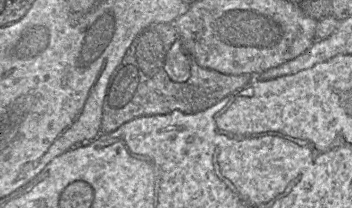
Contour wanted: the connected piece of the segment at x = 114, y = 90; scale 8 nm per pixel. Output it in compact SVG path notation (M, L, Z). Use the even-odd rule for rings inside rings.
M152 23L136 35L110 77L102 105L100 133L110 133L140 116L162 115L174 110L203 111L250 80L251 75L228 75L200 67L184 50L173 24Z

